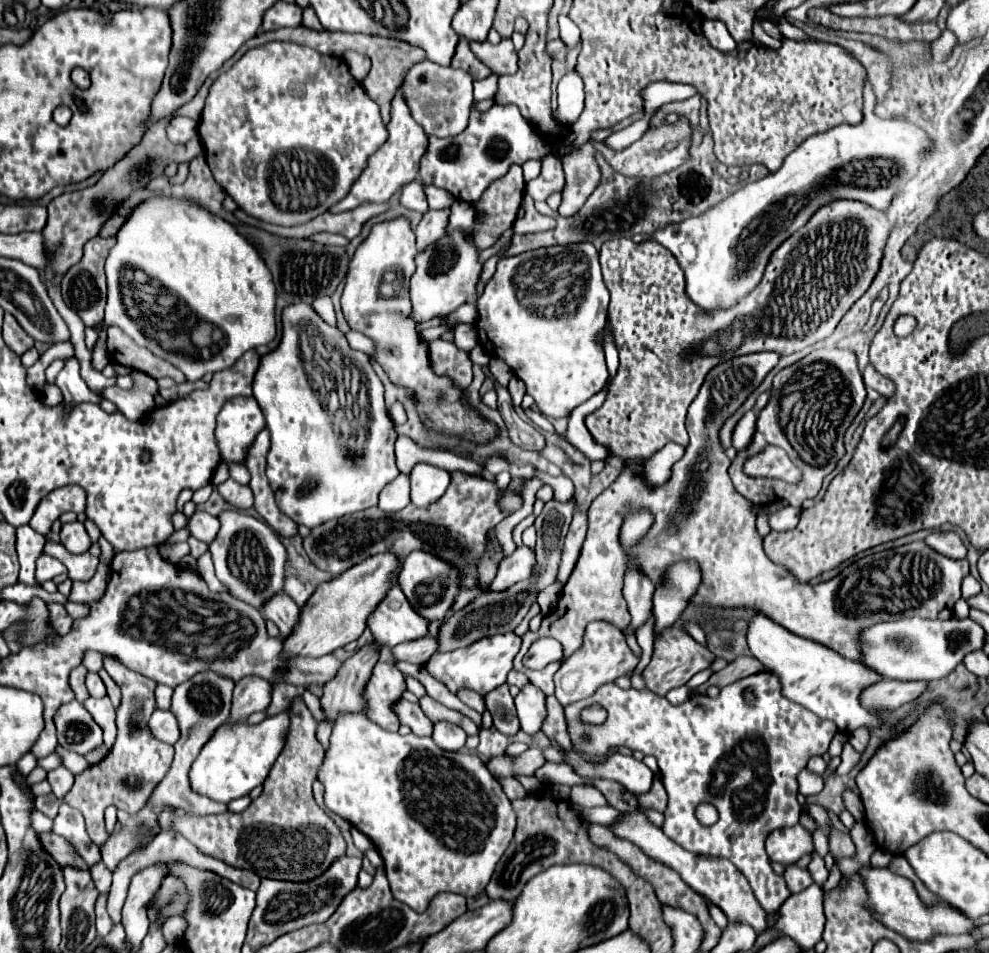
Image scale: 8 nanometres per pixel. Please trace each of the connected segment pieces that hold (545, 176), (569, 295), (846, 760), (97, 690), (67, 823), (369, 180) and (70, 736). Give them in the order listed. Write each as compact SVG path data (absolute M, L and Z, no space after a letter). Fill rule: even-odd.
M545 156L541 174L527 184L527 194L537 202L547 200L547 196L557 190L559 190L559 172L551 172L551 156Z
M589 244L551 246L499 260L497 272L477 298L481 318L475 326L479 342L487 344L493 356L501 358L513 374L525 382L527 394L533 396L539 412L549 418L563 418L569 416L573 408L601 392L609 378L603 346L599 344L607 320L607 306L609 290L601 278L599 252Z
M845 744L843 748L843 754L841 754L841 764L839 768L835 770L837 776L843 776L843 774L849 774L849 770L859 762L859 752L851 746L851 744Z
M93 672L87 674L87 690L89 690L89 694L91 694L93 698L103 698L103 696L107 696L103 680L99 678L99 674L93 674Z
M66 804L60 805L53 830L59 836L67 838L75 846L75 850L81 854L81 858L85 858L85 862L89 866L95 866L101 860L99 846L91 842L87 830L85 830L83 816L78 810Z
M401 90L397 92L397 96L393 98L393 104L391 104L391 122L387 124L387 132L389 132L389 138L385 140L385 144L377 150L377 154L373 154L373 158L369 158L369 166L359 176L359 180L351 186L349 194L341 202L337 202L329 208L331 212L347 212L347 210L353 210L363 204L389 202L393 198L393 194L397 194L405 184L409 184L417 178L419 158L427 146L427 134L425 134L425 130L421 130L421 126L417 126L417 122L413 122L413 116L409 114L405 100L401 98Z
M77 700L63 704L57 710L55 724L57 724L59 746L63 746L65 750L71 750L83 756L95 750L97 746L101 746L103 742L103 730L91 718L85 706L79 704Z

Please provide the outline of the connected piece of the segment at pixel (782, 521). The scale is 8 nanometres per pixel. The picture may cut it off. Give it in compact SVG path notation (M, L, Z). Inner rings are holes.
M787 506L787 508L779 510L779 512L769 514L769 526L771 526L773 530L777 530L777 532L791 530L791 528L797 526L797 522L799 522L799 514L801 514L799 508L791 508L791 506Z

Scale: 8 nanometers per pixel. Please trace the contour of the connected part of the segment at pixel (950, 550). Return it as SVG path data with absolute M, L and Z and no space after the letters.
M933 532L925 538L925 542L927 542L927 546L931 546L933 550L937 550L943 556L951 556L951 558L967 556L967 548L955 532Z

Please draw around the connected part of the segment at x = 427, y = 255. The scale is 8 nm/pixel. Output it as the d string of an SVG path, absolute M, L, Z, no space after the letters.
M457 228L451 234L445 234L435 244L429 244L425 250L415 256L415 276L411 280L411 302L415 322L425 322L437 316L447 316L457 310L461 304L471 300L477 292L477 282L481 276L483 264L479 262L479 248L469 238L469 230Z

